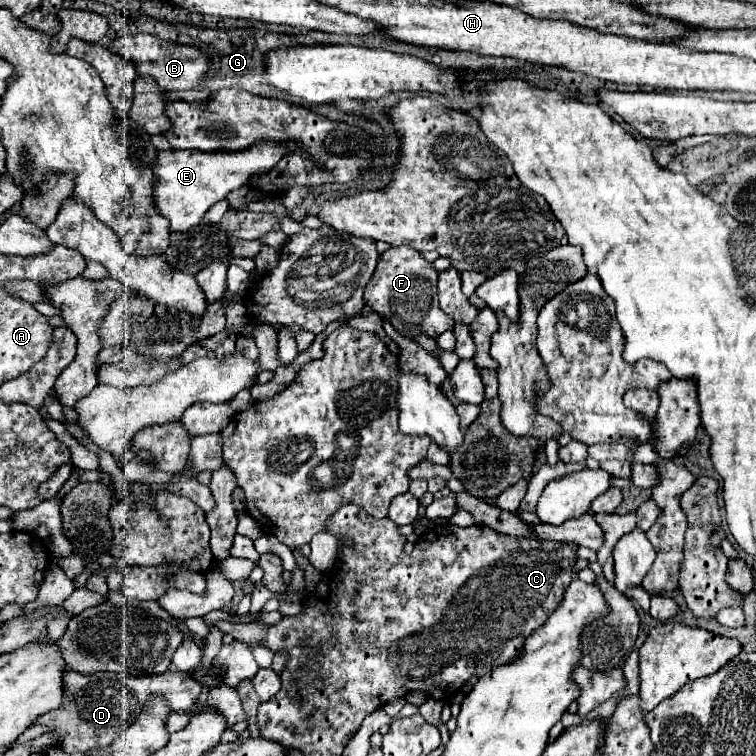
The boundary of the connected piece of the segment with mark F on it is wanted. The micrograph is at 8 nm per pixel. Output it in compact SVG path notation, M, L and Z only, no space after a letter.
M408 246L390 248L378 258L372 280L364 290L364 302L382 318L388 318L402 336L416 338L420 334L426 334L436 340L440 334L452 330L454 326L454 322L450 322L450 318L446 318L446 314L442 314L442 310L438 308L436 278L438 272L434 270L432 262L426 262L420 252L410 250Z

